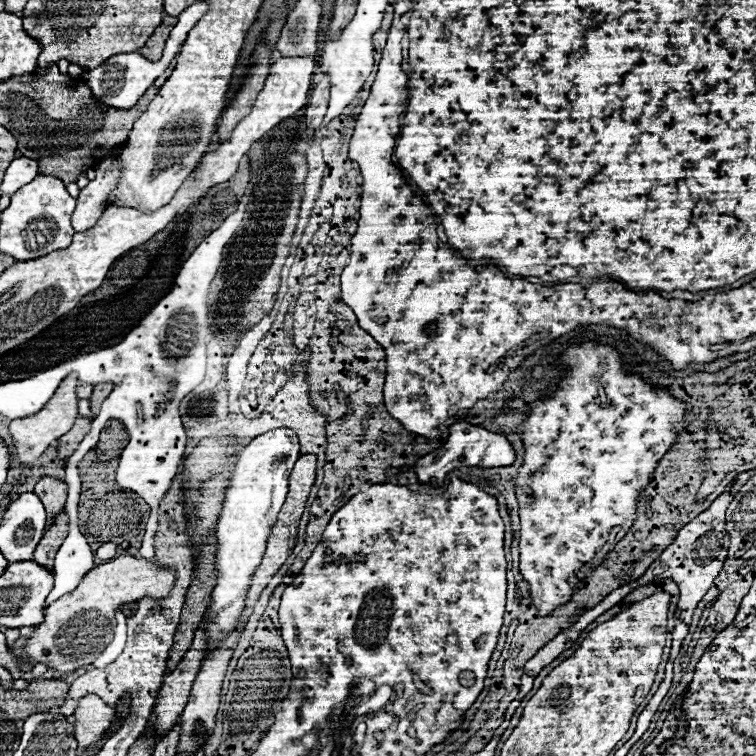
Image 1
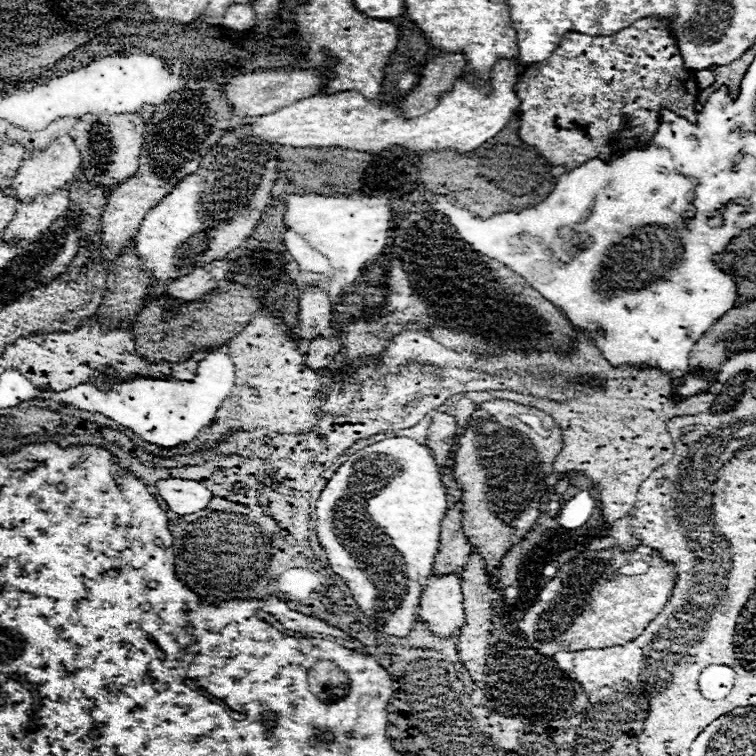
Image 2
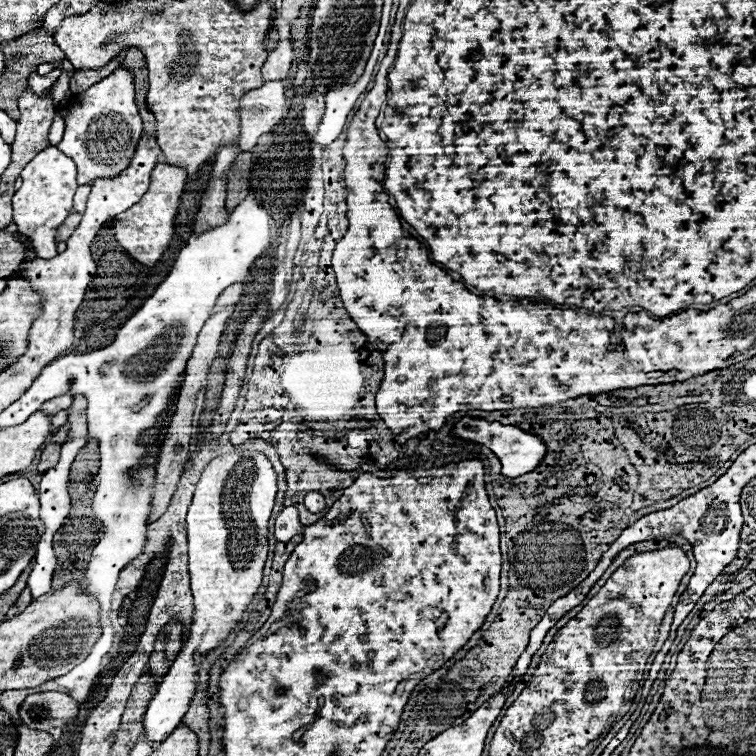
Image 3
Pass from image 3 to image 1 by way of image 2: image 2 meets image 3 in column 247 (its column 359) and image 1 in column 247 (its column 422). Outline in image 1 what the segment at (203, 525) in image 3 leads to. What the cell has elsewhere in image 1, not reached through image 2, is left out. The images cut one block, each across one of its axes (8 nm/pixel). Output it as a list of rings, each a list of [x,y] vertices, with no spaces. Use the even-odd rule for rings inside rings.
[[[276,428],[262,436],[256,436],[238,458],[234,474],[230,478],[230,488],[226,492],[224,508],[218,518],[216,538],[218,538],[218,582],[212,590],[212,608],[208,618],[208,648],[210,652],[230,630],[234,630],[236,620],[244,608],[244,598],[250,588],[250,576],[254,574],[266,540],[270,536],[272,524],[278,520],[278,512],[288,494],[288,476],[294,462],[300,458],[298,434],[292,428]]]

